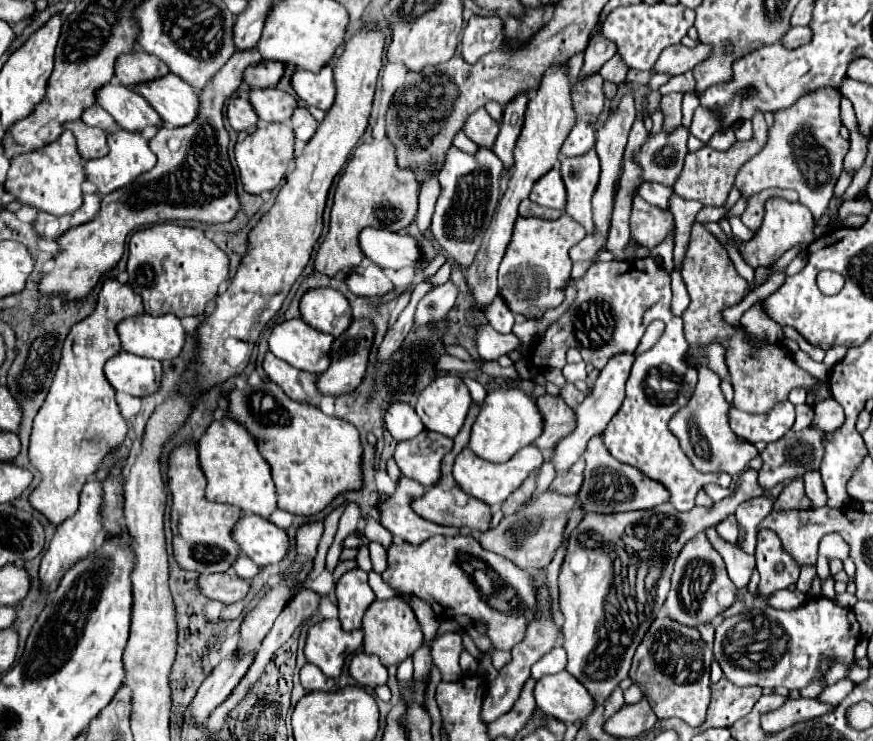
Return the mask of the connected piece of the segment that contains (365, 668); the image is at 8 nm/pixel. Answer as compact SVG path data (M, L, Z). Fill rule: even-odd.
M364 652L356 654L350 662L350 674L352 678L362 686L382 686L388 680L388 670L376 656L368 656Z

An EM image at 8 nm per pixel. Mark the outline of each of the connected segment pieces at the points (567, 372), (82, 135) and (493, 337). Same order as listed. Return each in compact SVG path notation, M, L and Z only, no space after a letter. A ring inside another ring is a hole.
M581 361L574 364L567 364L563 370L562 374L567 382L575 383L576 381L587 379L588 373L586 371L586 363Z
M82 120L76 122L66 122L62 124L64 130L70 130L78 142L78 152L84 160L100 158L108 152L106 146L106 130L100 130L96 126L88 126Z
M490 324L474 328L474 342L482 360L498 360L520 346L520 340L514 334L500 334Z

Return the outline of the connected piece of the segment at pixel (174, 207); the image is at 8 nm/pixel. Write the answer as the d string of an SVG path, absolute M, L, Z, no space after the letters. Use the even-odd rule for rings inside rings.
M256 48L246 50L246 52L236 52L216 72L216 76L208 82L208 86L202 92L198 92L200 110L198 110L198 116L194 118L194 122L190 122L188 126L178 126L178 128L162 126L156 132L156 136L150 140L150 148L158 156L156 166L152 170L140 174L140 178L136 178L136 182L130 182L126 188L106 194L102 198L100 214L92 222L86 222L84 226L76 226L76 228L68 230L68 234L62 234L56 240L60 246L60 252L54 256L54 270L46 272L38 284L38 292L42 296L58 294L64 298L64 302L84 298L96 286L100 276L118 264L118 260L124 254L126 236L142 226L150 226L150 224L158 224L158 222L174 222L174 220L200 220L200 222L216 224L216 222L230 222L234 218L240 204L238 204L238 196L236 196L234 172L232 172L232 166L228 160L228 132L222 124L222 106L232 96L232 92L240 86L242 72L246 70L246 66L256 64L260 60L262 58Z

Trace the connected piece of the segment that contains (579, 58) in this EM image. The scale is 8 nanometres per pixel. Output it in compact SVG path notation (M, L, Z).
M584 52L574 55L568 61L568 76L572 78L572 81L576 81L578 79L578 74L583 66L584 62Z

